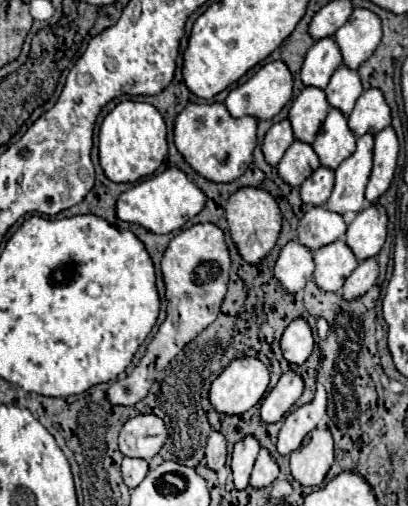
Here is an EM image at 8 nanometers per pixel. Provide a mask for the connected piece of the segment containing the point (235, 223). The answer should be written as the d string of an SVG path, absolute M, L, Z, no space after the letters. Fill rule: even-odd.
M240 187L236 193L230 195L230 199L226 203L226 219L228 219L232 239L240 251L240 255L248 263L258 265L260 259L276 245L280 225L282 225L282 215L280 215L276 199L268 191L264 191L260 187Z

